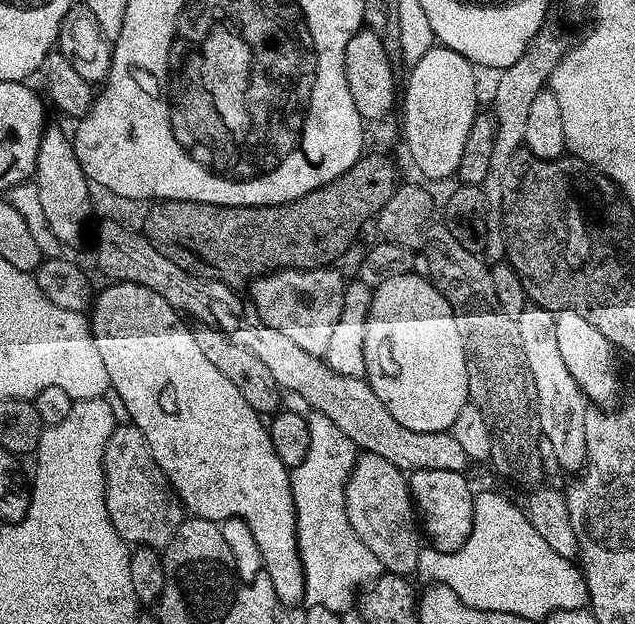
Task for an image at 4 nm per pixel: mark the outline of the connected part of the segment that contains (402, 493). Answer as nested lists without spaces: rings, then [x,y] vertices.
[[[362,453],[345,485],[345,507],[347,520],[351,528],[355,528],[355,536],[375,552],[375,560],[379,560],[382,571],[409,576],[412,570],[414,573],[420,567],[423,534],[415,521],[406,471],[395,468],[395,464],[383,460],[383,456]]]

